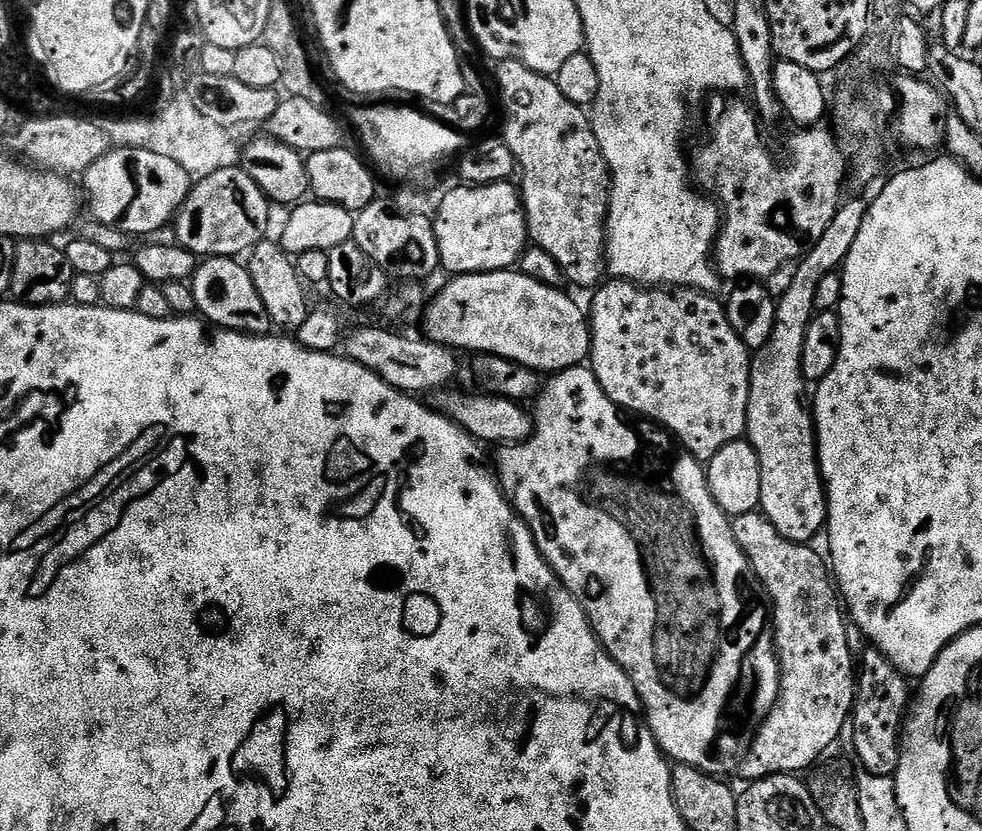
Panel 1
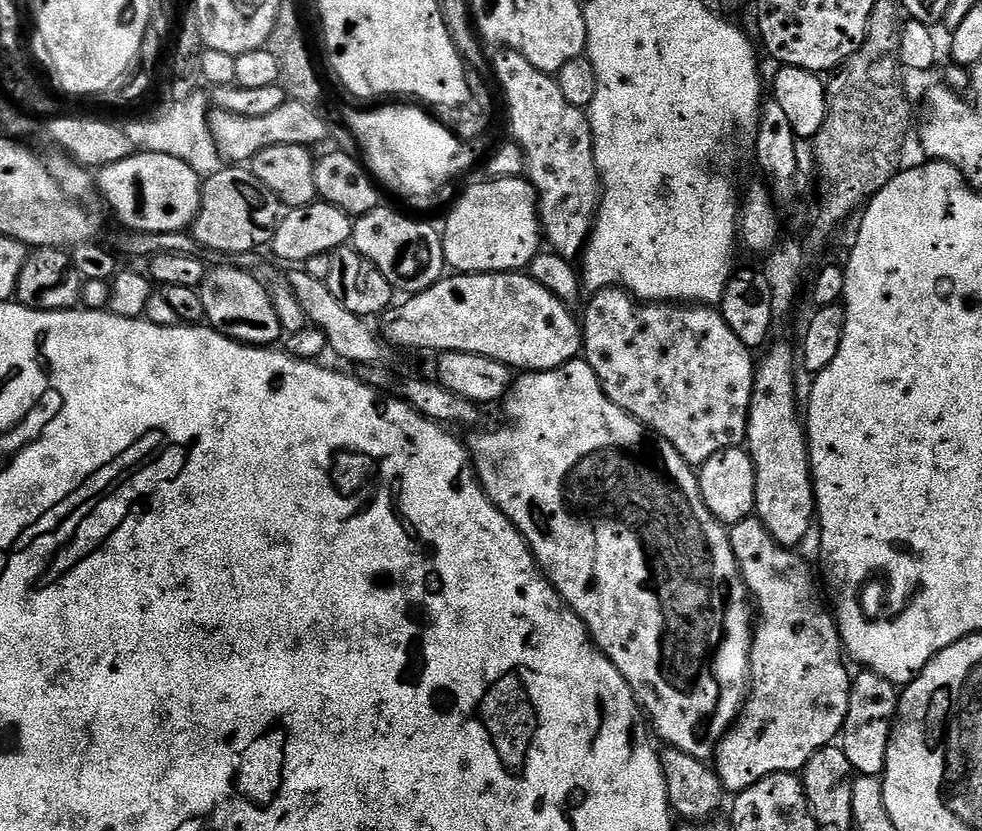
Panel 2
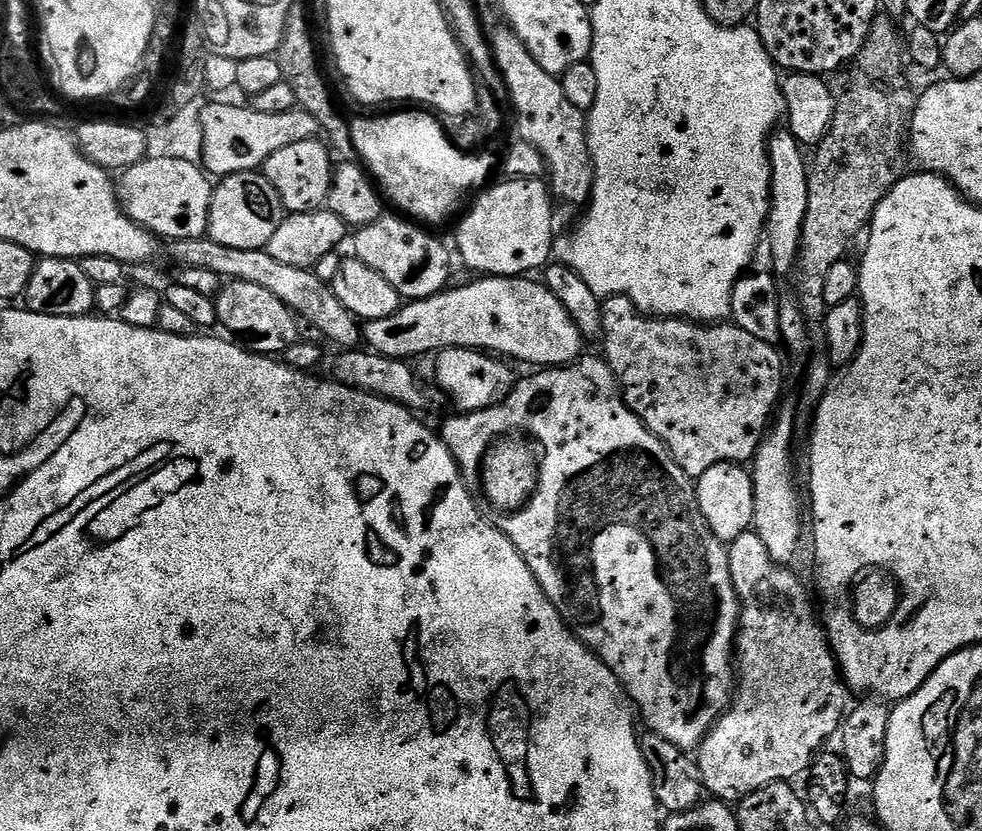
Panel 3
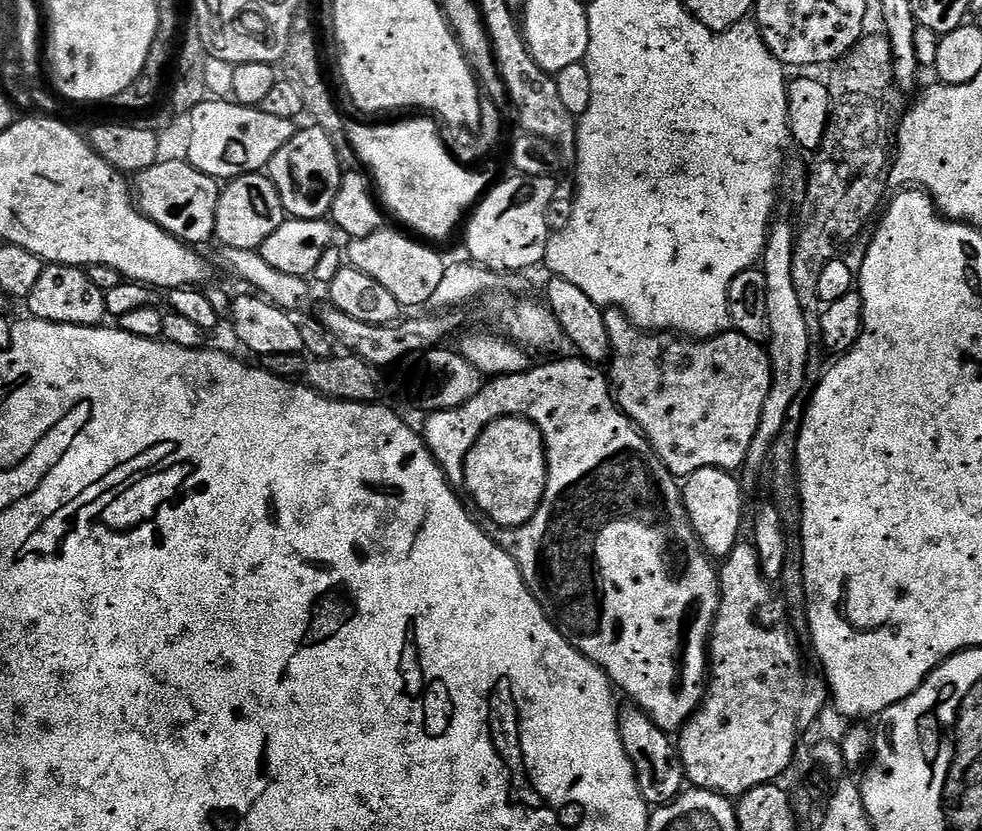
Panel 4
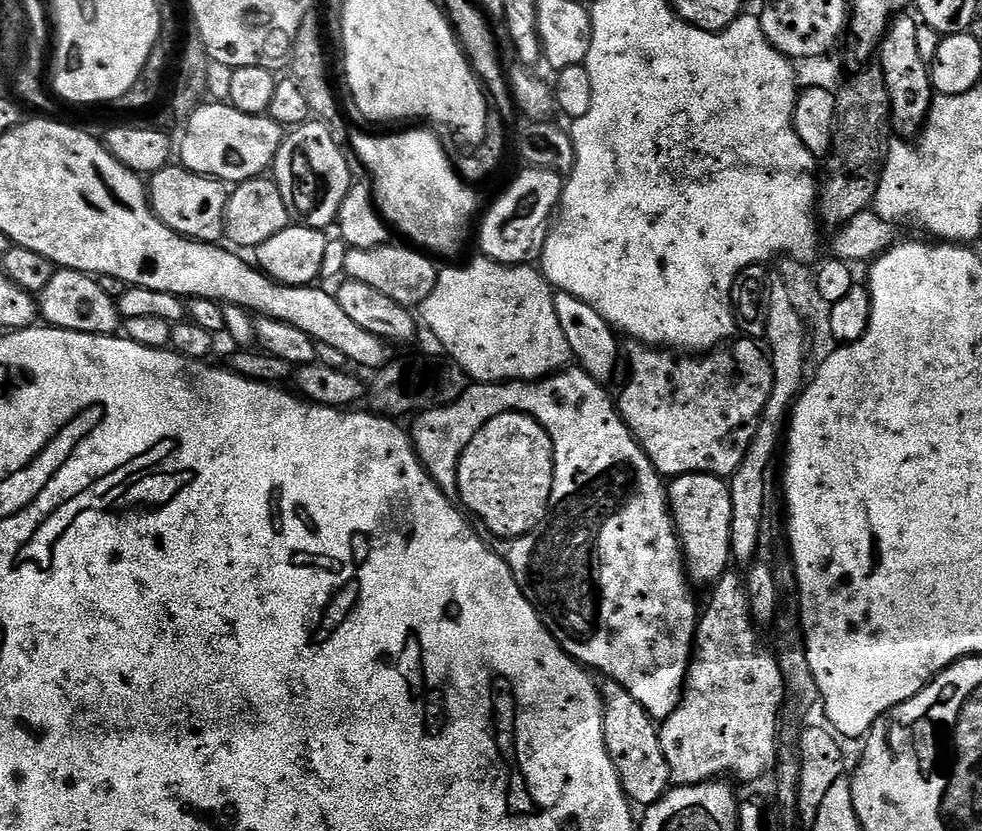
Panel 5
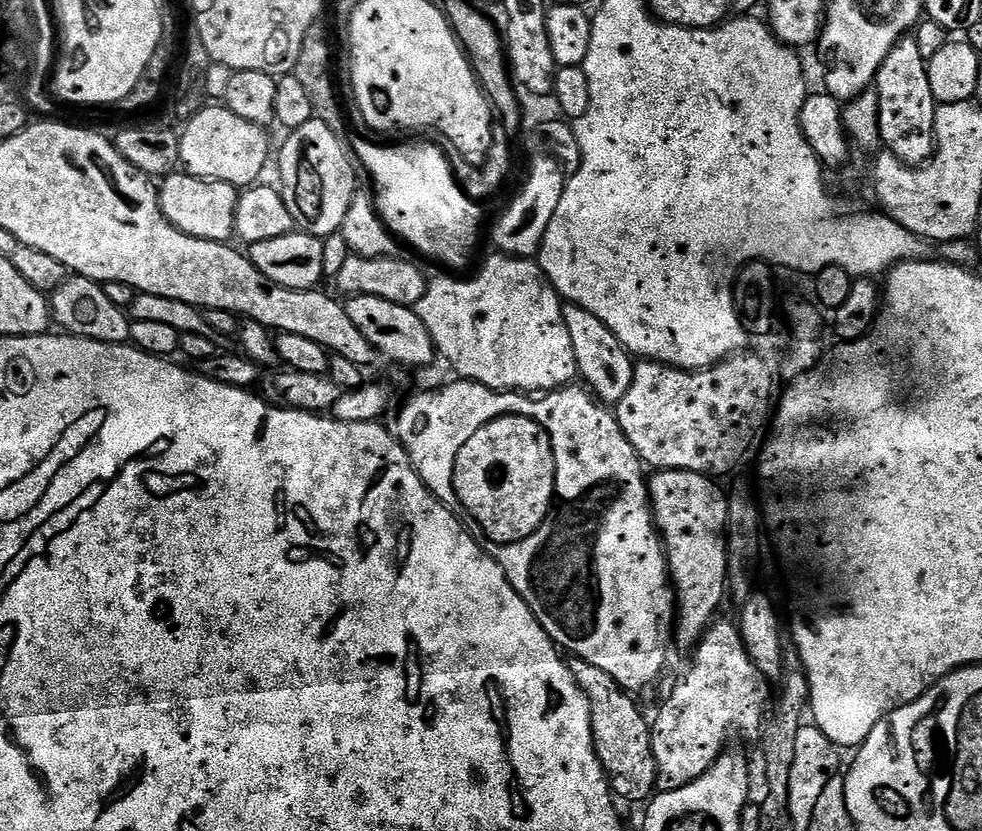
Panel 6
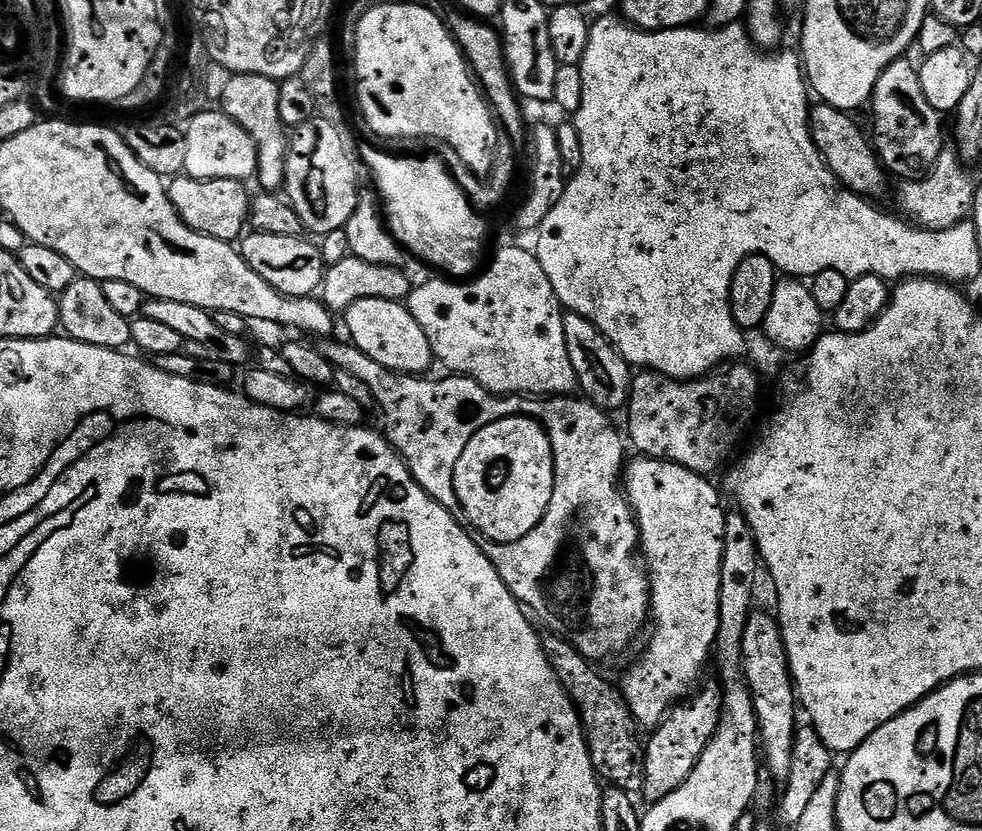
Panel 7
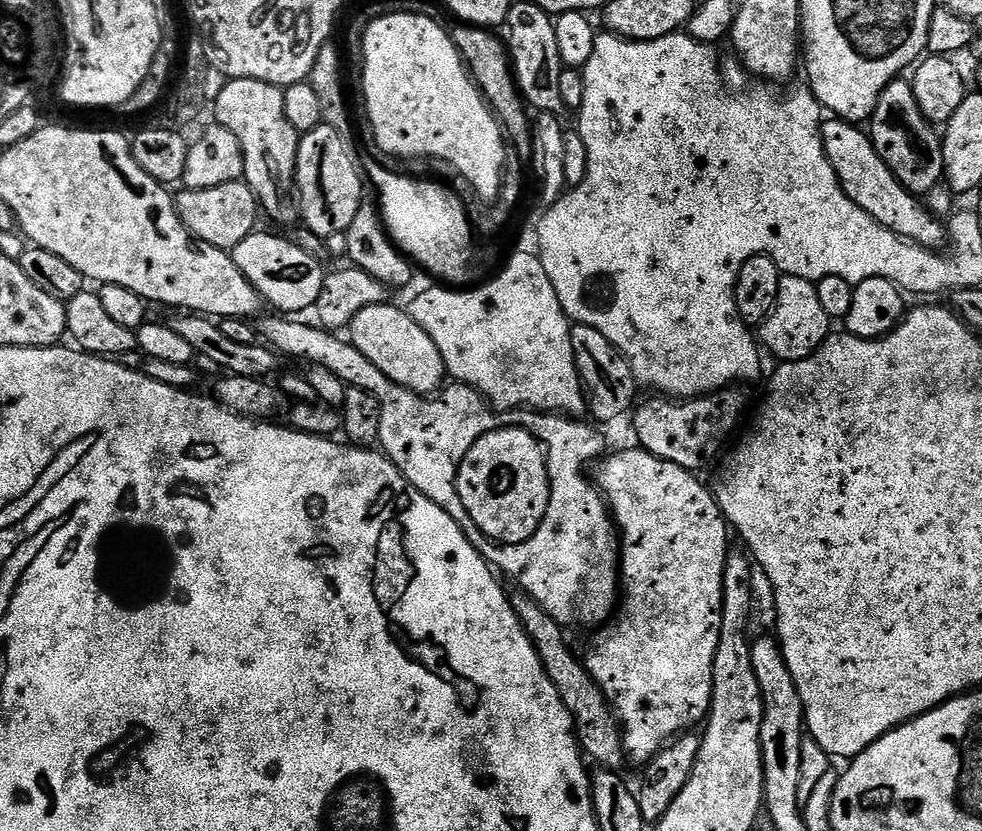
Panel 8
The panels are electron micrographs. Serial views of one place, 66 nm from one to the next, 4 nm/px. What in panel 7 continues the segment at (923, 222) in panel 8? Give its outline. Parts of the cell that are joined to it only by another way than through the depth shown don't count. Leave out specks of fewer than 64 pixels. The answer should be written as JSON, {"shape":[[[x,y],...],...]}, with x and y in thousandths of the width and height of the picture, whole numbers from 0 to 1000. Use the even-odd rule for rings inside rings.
{"shape":[[[838,123],[832,124],[826,131],[825,148],[827,150],[827,165],[837,185],[837,190],[843,197],[843,203],[851,211],[858,225],[865,231],[872,232],[873,236],[881,238],[892,238],[900,231],[900,212],[902,203],[893,188],[889,170],[878,155],[872,150],[872,140],[858,135],[855,130],[850,130]]]}

